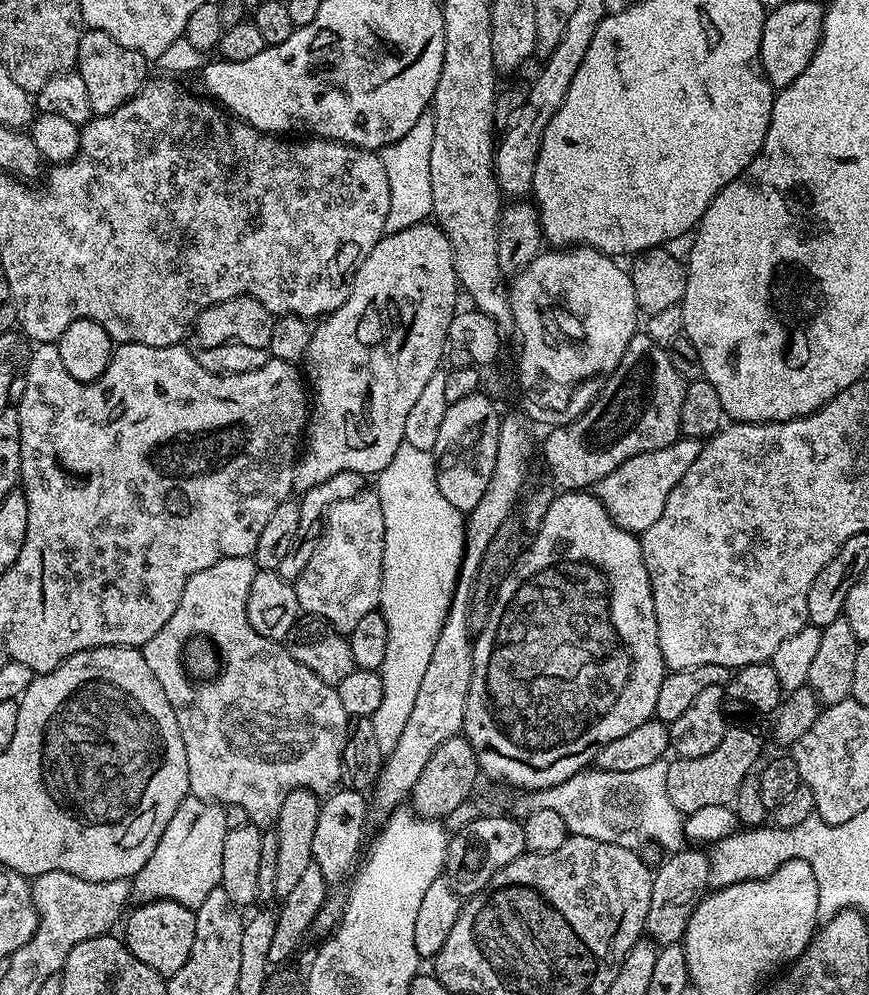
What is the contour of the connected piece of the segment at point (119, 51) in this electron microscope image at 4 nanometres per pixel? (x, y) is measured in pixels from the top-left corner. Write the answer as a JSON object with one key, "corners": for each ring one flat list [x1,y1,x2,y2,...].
{"corners":[[102,30,85,31,78,42,75,71,80,73,82,82,86,82,90,106,95,115,111,116,118,106,137,96,149,79,148,68,150,61,138,54,138,50,121,46,119,42,114,42,114,38,110,38,110,34,102,34]]}

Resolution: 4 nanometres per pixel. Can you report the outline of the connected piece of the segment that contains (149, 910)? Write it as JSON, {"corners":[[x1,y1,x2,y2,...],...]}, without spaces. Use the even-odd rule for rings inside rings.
{"corners":[[152,900,134,908,127,913,122,931,122,939,130,954,134,954,138,962,146,962,146,966,159,976,167,978,178,974,178,970,186,966,186,958,190,958,190,950,194,946,195,911,173,900]]}

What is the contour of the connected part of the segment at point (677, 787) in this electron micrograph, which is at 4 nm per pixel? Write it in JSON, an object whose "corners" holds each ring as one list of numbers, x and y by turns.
{"corners":[[729,727,722,742,718,742,718,747,710,750,710,754,702,754,702,758,676,758,673,764,667,765,666,794,670,794,670,802,674,802,682,814,703,810,706,806,731,805,738,786,742,786,744,779,757,767,759,756,760,740,750,729]]}

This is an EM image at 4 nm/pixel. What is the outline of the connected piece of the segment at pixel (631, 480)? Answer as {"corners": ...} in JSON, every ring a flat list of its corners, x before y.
{"corners":[[691,438,675,440,670,446,653,452,643,452,610,470,606,478,602,478,594,486,594,494,602,502,602,506,610,514,610,518,622,530,633,534,642,534,662,515,662,506,666,506,666,498,670,498,670,490,678,486,682,474,690,470,690,465,698,458,701,441]]}

